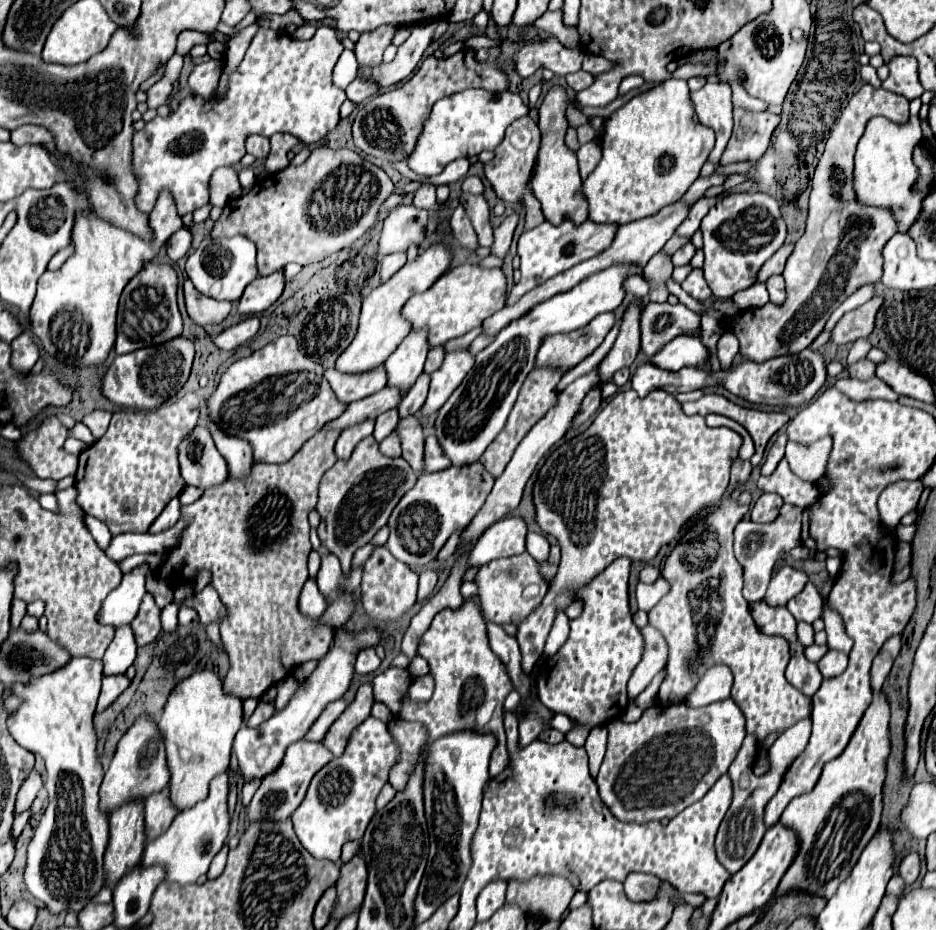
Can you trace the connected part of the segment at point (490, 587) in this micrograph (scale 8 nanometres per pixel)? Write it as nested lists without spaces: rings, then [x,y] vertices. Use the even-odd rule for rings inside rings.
[[[529,552],[515,554],[509,558],[499,558],[499,560],[485,564],[479,570],[475,582],[479,586],[479,602],[481,602],[481,608],[485,612],[485,620],[499,624],[499,626],[509,624],[509,622],[515,626],[521,624],[541,604],[541,600],[547,592],[547,580],[541,576],[541,564]],[[527,584],[537,584],[541,588],[541,592],[531,600],[523,598],[523,588]]]

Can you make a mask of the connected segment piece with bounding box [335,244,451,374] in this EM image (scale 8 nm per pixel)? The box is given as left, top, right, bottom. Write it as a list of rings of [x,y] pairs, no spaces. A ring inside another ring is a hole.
[[[433,244],[427,248],[421,256],[417,256],[415,262],[407,262],[393,278],[387,282],[379,284],[365,300],[361,306],[361,318],[359,318],[359,328],[353,338],[353,342],[343,350],[335,362],[335,370],[343,374],[363,374],[387,360],[387,356],[401,344],[401,340],[411,332],[411,324],[407,324],[401,318],[401,308],[403,304],[417,292],[427,290],[447,268],[451,262],[451,252],[445,244]]]

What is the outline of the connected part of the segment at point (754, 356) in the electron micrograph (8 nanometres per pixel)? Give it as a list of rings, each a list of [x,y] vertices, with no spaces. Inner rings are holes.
[[[863,84],[849,100],[827,140],[813,176],[805,236],[797,240],[783,270],[787,284],[785,302],[767,302],[761,308],[745,310],[733,326],[733,334],[739,338],[741,346],[739,354],[745,360],[763,362],[783,354],[799,354],[817,338],[827,318],[839,304],[843,304],[845,298],[849,298],[857,288],[881,280],[883,260],[879,252],[897,232],[897,218],[891,208],[863,204],[853,190],[855,148],[871,116],[885,116],[895,124],[907,124],[909,100],[887,90],[877,90],[869,84]]]

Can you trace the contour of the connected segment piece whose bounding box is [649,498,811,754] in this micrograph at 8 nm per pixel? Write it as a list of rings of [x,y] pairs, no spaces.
[[[723,498],[721,504],[719,504],[719,508],[715,508],[715,512],[707,514],[703,520],[699,520],[699,522],[695,522],[695,524],[691,524],[691,526],[687,528],[687,532],[683,534],[683,538],[681,538],[681,542],[677,544],[677,548],[675,548],[675,550],[669,554],[669,558],[665,560],[663,574],[665,574],[667,580],[671,582],[671,590],[669,590],[669,594],[665,594],[665,596],[649,610],[649,626],[657,628],[657,630],[663,634],[663,638],[667,640],[667,646],[669,646],[669,658],[667,658],[667,666],[665,666],[667,676],[663,678],[663,682],[661,682],[661,686],[659,686],[659,692],[657,692],[657,706],[659,706],[659,708],[667,708],[667,706],[671,706],[671,704],[681,704],[681,702],[685,702],[685,700],[687,700],[687,694],[691,694],[691,692],[695,690],[697,682],[703,678],[703,674],[705,674],[709,668],[713,668],[713,666],[717,666],[717,664],[725,664],[725,666],[731,668],[733,678],[735,678],[731,696],[733,696],[735,704],[741,708],[741,712],[745,714],[745,720],[747,720],[747,734],[757,736],[757,748],[759,748],[759,754],[761,754],[761,752],[763,752],[763,746],[765,746],[765,740],[767,740],[769,734],[773,734],[773,732],[777,732],[777,734],[779,734],[779,732],[785,732],[785,730],[791,728],[795,722],[799,722],[799,720],[803,720],[803,718],[807,718],[807,716],[811,714],[811,698],[803,696],[803,694],[801,694],[797,688],[793,688],[793,686],[787,682],[787,678],[785,678],[785,670],[787,670],[787,664],[789,664],[789,658],[791,658],[791,654],[789,654],[789,642],[787,642],[783,636],[777,636],[777,634],[775,634],[775,636],[765,636],[765,634],[757,628],[755,620],[751,618],[749,602],[741,596],[741,588],[743,588],[743,568],[741,568],[739,560],[737,560],[735,554],[733,554],[733,530],[735,530],[735,526],[741,522],[741,518],[743,518],[749,510],[750,508],[747,505],[740,505],[737,504],[737,502],[733,502],[733,500],[729,500],[729,498]]]

